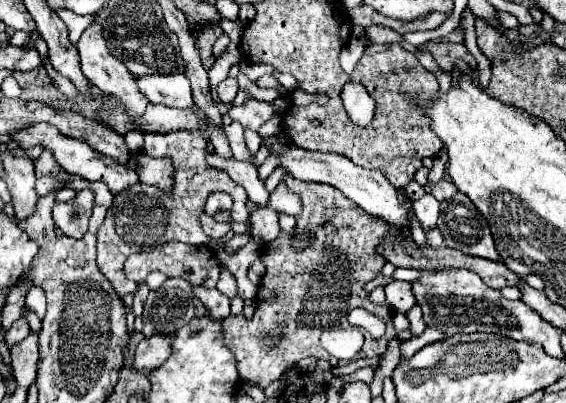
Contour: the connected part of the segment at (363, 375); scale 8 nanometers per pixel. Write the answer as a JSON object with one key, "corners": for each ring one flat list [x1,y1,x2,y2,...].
{"corners":[[364,367,364,369,358,369,356,373,352,373,352,375,342,375,340,379,344,379,344,381,364,381,364,383,370,383,372,381,372,377,374,377,374,369,370,369,370,367]]}

